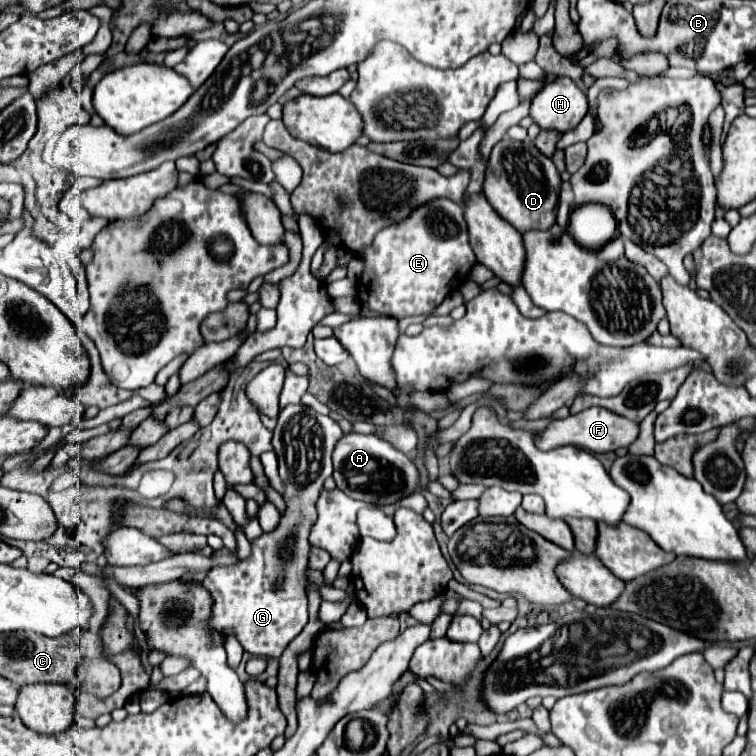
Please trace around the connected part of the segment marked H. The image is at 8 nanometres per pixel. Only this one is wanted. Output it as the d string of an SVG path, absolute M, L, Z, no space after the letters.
M558 76L546 84L532 100L530 116L540 128L554 128L566 132L586 116L586 94L568 76Z

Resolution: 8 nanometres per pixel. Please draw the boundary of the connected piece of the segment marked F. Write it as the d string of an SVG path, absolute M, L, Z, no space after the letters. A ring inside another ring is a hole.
M588 408L580 414L568 416L564 420L554 420L544 430L534 434L534 442L540 450L552 450L558 446L572 444L572 446L578 446L578 448L584 448L584 450L596 452L596 454L614 452L622 446L630 446L636 438L638 438L638 424L632 420L626 420L606 408Z

